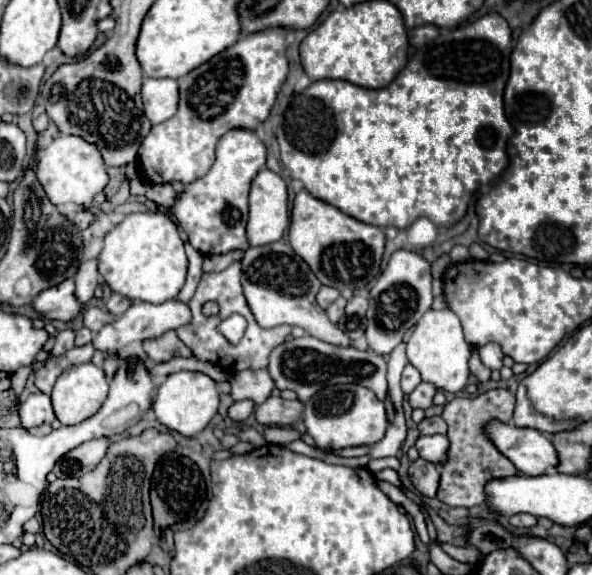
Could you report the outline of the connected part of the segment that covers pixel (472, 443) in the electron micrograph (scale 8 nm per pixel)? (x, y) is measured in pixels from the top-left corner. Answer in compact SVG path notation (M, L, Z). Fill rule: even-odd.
M505 388L489 390L475 398L455 398L445 404L441 418L447 422L447 428L449 428L447 438L451 444L447 450L447 460L441 464L441 482L439 482L439 490L437 490L437 498L443 504L465 506L465 508L483 506L483 504L487 504L485 486L491 480L509 478L509 476L519 474L515 464L497 450L497 446L491 442L491 438L485 430L485 426L491 420L511 422L513 406L515 406L515 394Z

